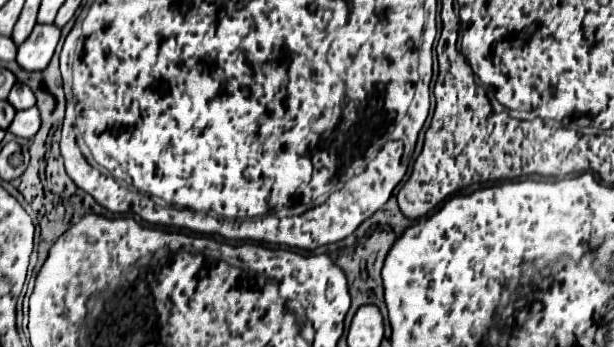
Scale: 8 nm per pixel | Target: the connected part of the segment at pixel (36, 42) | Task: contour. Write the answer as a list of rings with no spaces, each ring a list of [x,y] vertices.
[[[37,24],[31,32],[31,36],[19,46],[17,50],[17,64],[27,70],[27,72],[37,72],[37,70],[45,70],[55,46],[59,42],[59,34],[61,30],[57,30],[57,26],[43,26]]]

